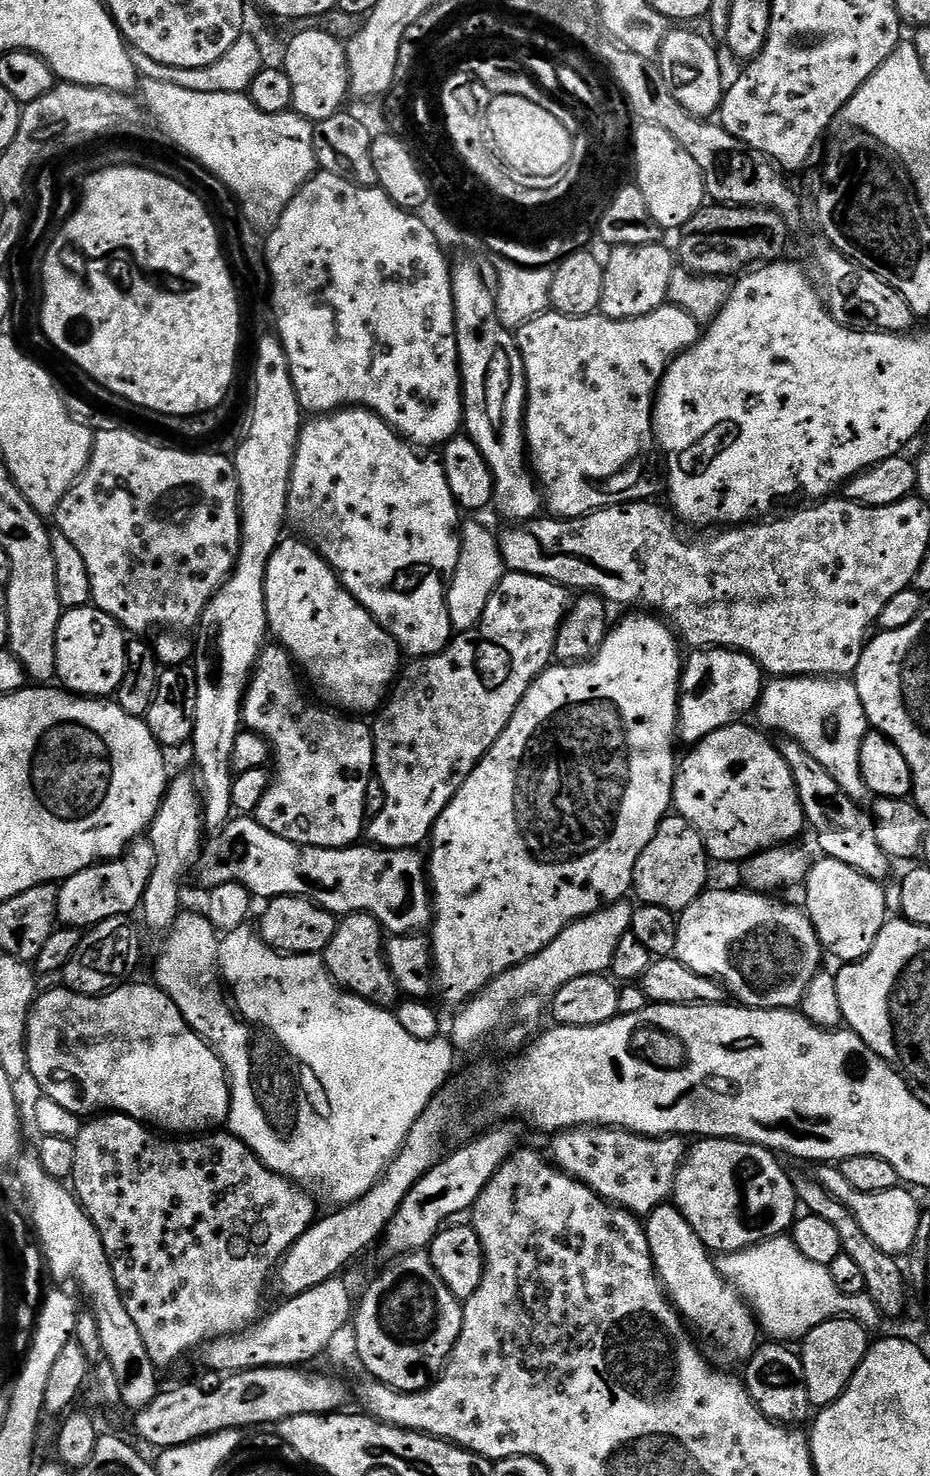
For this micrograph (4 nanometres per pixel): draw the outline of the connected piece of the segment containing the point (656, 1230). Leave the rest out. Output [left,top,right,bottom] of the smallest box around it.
[644,1206,758,1361]

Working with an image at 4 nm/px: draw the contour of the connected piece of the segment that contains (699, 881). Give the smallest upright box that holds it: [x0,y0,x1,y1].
[632,814,710,914]

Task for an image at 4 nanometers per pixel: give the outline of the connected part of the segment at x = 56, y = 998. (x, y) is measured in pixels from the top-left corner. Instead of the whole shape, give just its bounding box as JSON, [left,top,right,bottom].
[28,982,232,1134]

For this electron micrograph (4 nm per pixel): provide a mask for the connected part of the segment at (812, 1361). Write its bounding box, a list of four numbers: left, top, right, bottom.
[800,1318,869,1409]

